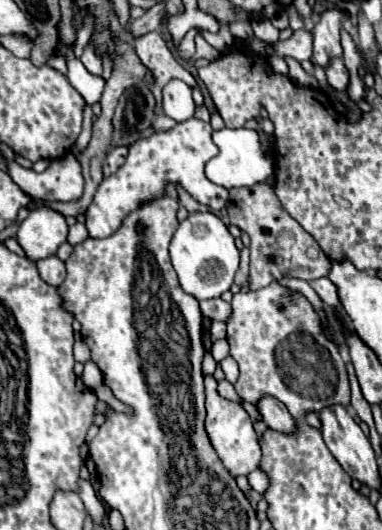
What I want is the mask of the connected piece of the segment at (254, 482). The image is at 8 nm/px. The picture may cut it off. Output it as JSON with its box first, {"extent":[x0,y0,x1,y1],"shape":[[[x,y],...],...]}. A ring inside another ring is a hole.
{"extent":[247,469,269,493],"shape":[[[261,469],[251,471],[251,473],[247,475],[247,481],[249,481],[249,485],[251,485],[257,493],[263,493],[263,491],[267,489],[267,485],[269,485],[269,479],[267,479],[267,475],[265,475]]]}

